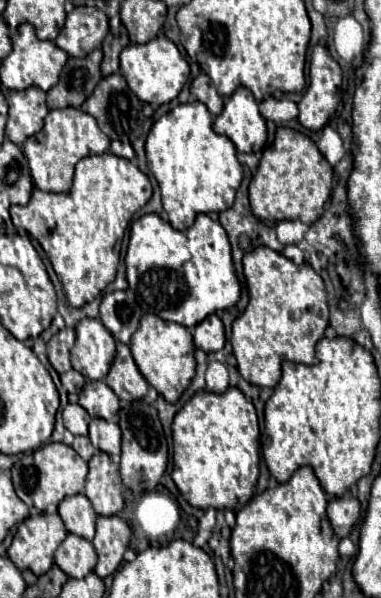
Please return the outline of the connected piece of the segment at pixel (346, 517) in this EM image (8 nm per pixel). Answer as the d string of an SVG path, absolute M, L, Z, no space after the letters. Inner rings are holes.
M333 498L327 504L327 516L339 538L347 538L351 534L351 530L359 522L359 514L361 506L357 498Z

